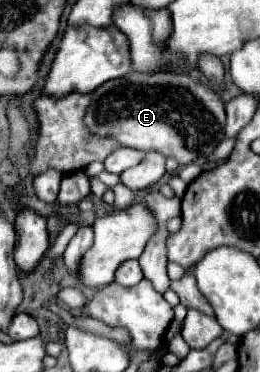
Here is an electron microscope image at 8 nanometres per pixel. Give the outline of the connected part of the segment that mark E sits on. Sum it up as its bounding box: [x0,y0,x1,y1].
[85,73,225,165]

